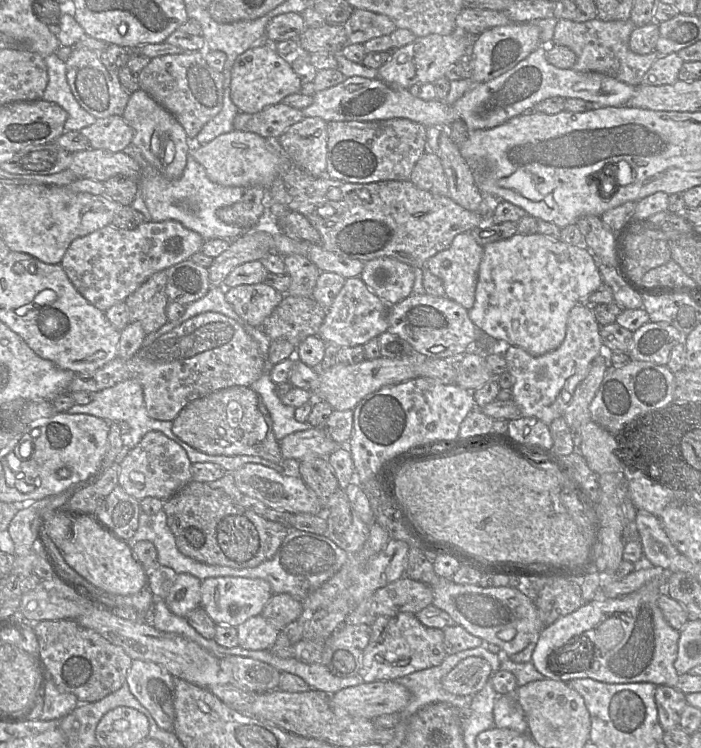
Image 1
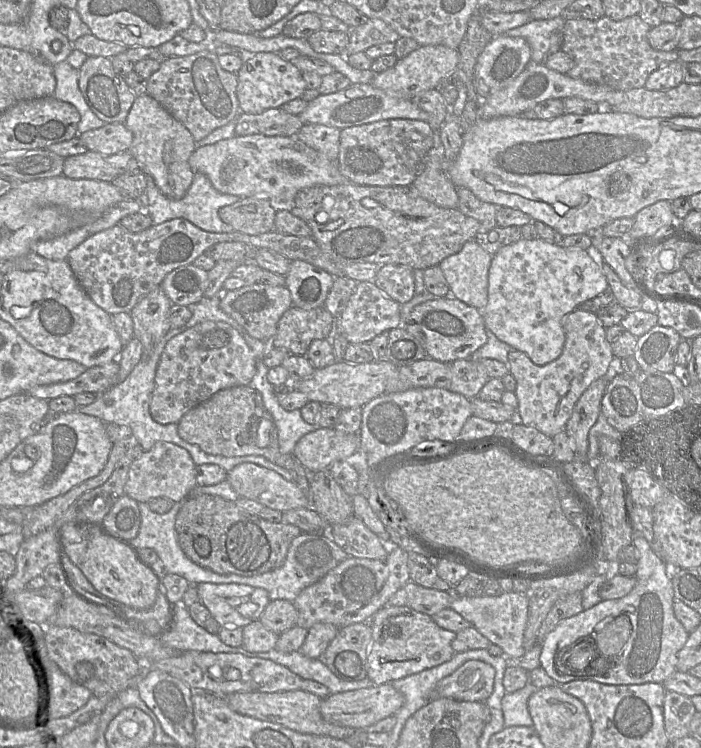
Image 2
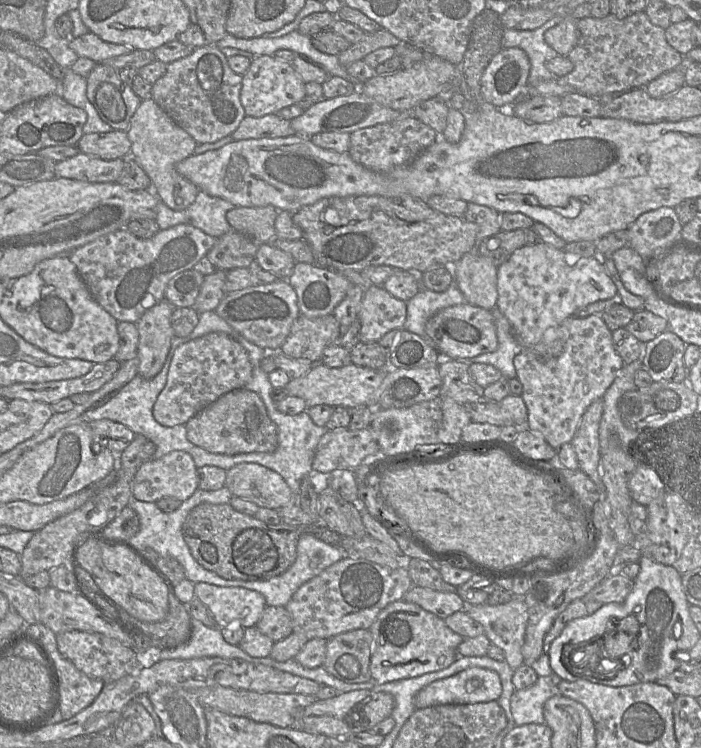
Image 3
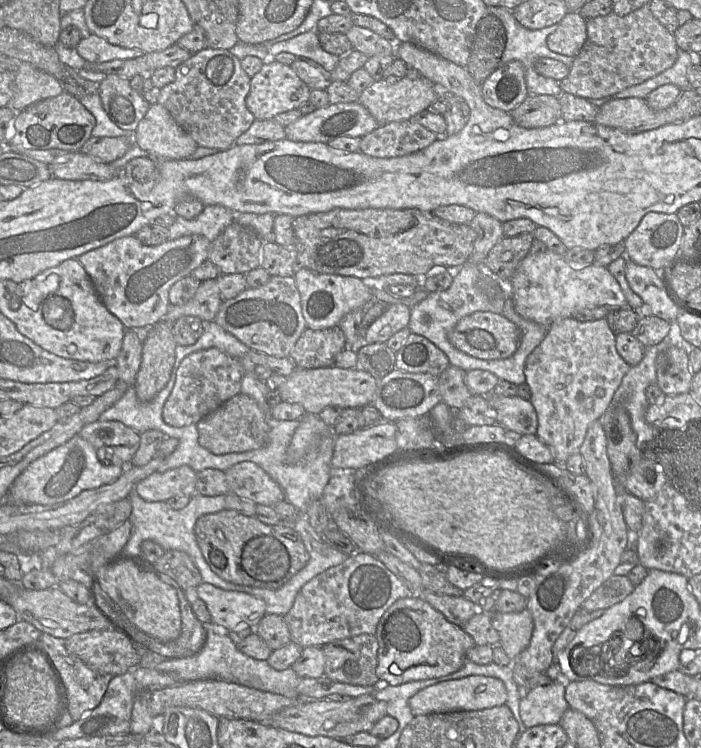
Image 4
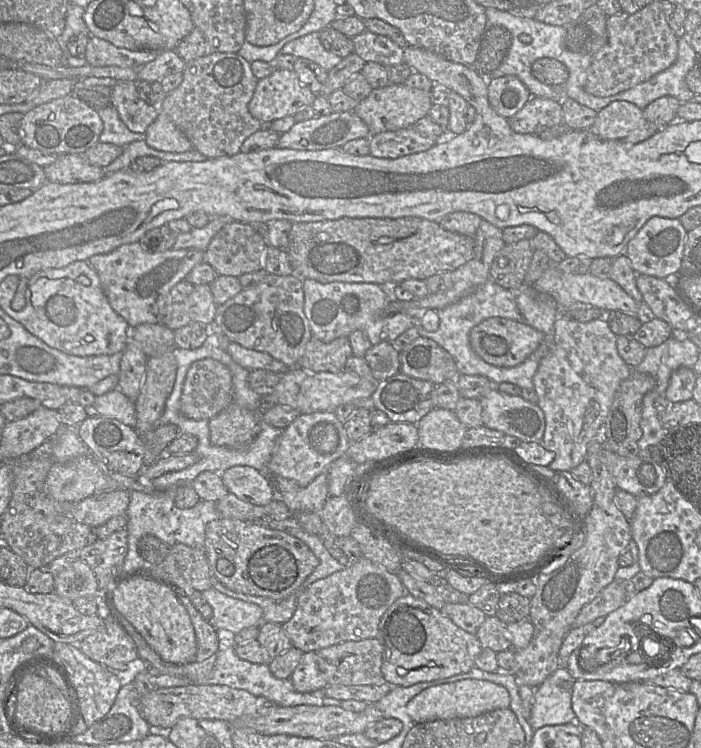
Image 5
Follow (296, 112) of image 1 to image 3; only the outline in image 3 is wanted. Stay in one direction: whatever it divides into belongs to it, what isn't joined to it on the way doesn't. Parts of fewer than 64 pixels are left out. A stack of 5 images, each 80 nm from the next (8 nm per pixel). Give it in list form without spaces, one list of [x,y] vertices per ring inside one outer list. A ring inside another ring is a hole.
[[[276,113],[262,117],[245,116],[238,128],[232,133],[235,141],[259,138],[278,138],[295,135],[291,121]]]

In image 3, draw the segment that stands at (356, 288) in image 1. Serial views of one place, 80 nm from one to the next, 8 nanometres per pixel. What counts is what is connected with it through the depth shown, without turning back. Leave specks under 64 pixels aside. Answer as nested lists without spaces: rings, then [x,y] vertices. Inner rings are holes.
[[[370,285],[364,290],[358,320],[361,324],[359,341],[378,342],[386,333],[403,329],[407,315],[407,302],[388,293],[382,286]]]

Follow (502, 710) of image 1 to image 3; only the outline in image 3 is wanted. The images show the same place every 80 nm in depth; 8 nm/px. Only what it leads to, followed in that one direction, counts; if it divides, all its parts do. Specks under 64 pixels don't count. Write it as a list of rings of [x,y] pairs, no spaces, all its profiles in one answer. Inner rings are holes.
[[[539,676],[537,682],[523,690],[515,690],[510,699],[511,714],[517,726],[545,724],[545,702],[559,693],[557,685],[549,677]]]

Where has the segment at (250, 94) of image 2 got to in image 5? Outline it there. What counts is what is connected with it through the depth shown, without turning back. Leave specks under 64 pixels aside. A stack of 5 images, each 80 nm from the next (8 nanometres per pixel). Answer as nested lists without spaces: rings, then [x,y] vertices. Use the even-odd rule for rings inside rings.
[[[275,68],[269,76],[258,80],[248,110],[254,118],[268,125],[311,106],[316,95],[299,81],[293,70]]]

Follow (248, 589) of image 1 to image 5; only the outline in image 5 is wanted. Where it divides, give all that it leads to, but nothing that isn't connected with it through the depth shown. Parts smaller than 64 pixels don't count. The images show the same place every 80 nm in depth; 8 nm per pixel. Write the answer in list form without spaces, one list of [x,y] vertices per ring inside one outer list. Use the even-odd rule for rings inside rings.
[[[209,588],[202,597],[211,606],[211,623],[216,629],[236,634],[244,628],[259,627],[263,622],[263,610],[254,603],[231,598],[218,590]]]

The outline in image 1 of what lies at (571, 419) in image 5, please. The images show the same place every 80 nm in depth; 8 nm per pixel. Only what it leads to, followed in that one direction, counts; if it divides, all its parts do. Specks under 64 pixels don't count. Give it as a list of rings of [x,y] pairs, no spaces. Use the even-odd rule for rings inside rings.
[[[574,306],[568,314],[566,336],[555,350],[533,356],[521,347],[510,346],[504,358],[513,377],[512,400],[522,417],[534,417],[546,425],[562,417],[572,401],[577,386],[587,377],[594,360],[606,354],[593,308]]]

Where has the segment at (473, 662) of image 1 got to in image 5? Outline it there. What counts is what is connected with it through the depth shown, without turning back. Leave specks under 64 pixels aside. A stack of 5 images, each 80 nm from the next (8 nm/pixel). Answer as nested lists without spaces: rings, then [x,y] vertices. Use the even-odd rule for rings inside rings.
[[[464,679],[421,691],[408,702],[406,711],[415,723],[424,723],[440,719],[476,717],[493,710],[510,708],[510,702],[511,698],[505,687],[488,680]]]

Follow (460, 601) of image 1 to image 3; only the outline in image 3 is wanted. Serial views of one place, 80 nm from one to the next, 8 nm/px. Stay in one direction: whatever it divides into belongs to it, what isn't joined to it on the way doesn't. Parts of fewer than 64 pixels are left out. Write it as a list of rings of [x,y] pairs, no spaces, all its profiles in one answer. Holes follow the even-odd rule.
[[[522,597],[505,604],[466,605],[465,610],[484,628],[492,644],[503,649],[505,660],[512,670],[524,664],[522,646],[528,623],[528,609]]]

